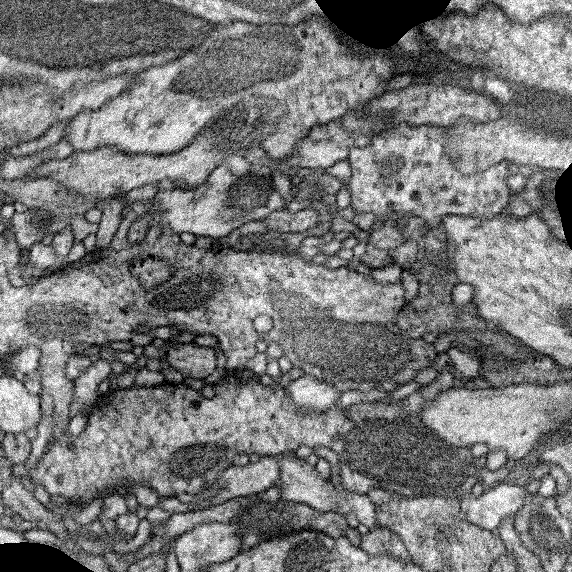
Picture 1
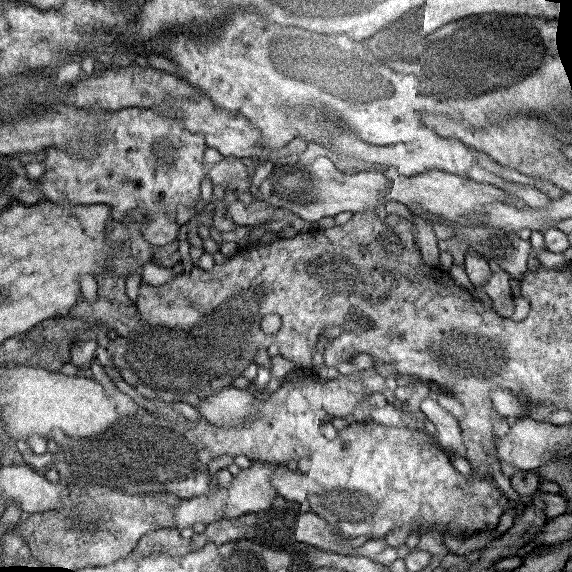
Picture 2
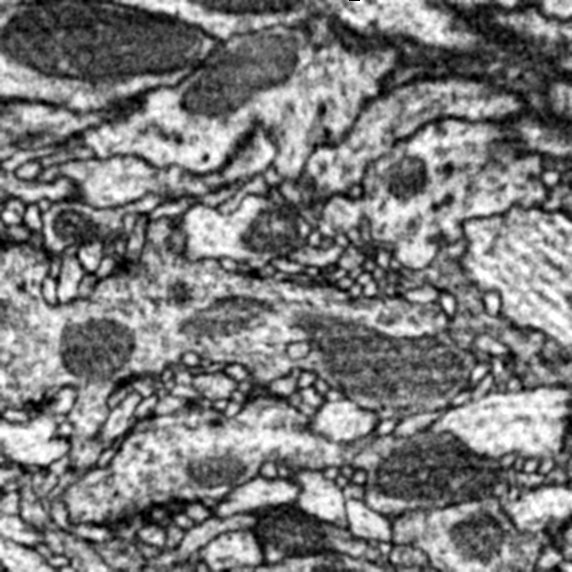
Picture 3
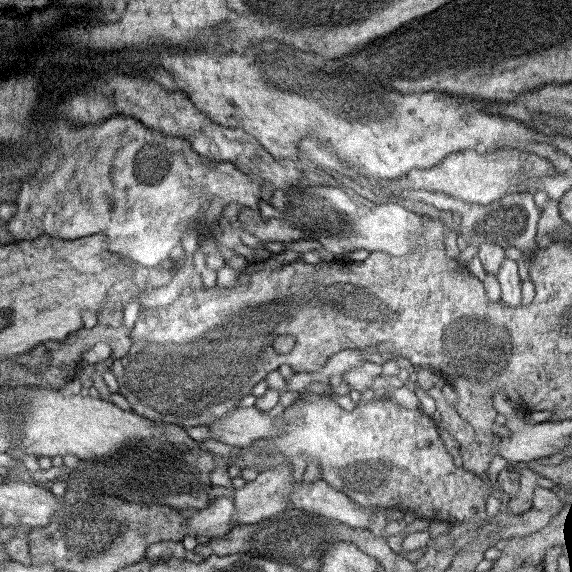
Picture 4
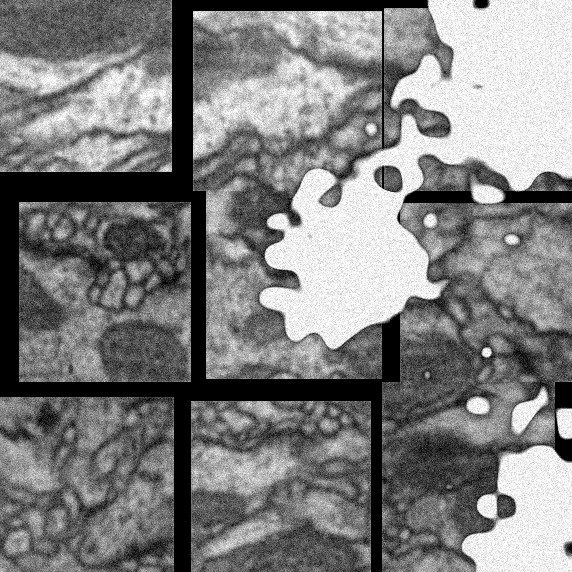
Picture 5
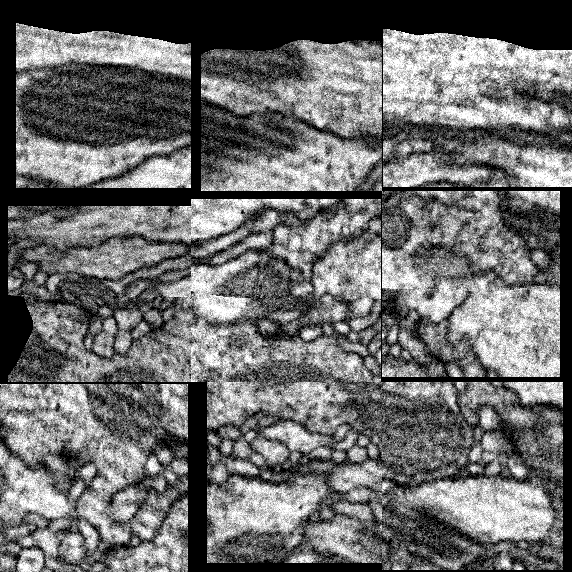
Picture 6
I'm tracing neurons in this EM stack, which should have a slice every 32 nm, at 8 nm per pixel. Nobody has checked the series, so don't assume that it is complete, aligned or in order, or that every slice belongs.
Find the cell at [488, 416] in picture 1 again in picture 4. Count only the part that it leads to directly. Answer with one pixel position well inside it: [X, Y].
[90, 427]

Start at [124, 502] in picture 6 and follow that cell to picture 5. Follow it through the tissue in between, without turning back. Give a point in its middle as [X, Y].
[110, 454]

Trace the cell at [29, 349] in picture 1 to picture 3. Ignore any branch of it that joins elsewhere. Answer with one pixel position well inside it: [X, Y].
[33, 442]

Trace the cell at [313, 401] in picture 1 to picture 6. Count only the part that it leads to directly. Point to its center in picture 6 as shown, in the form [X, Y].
[344, 477]

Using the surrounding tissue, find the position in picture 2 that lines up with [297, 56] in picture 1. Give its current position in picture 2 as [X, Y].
[272, 53]

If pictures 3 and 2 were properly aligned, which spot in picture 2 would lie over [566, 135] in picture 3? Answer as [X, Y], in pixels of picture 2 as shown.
[27, 127]

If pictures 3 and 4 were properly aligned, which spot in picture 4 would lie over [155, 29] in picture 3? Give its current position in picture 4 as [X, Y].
[425, 32]

